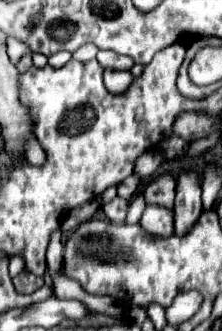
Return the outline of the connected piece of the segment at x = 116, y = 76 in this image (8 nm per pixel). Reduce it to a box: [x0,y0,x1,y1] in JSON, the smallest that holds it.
[104,69,132,93]

